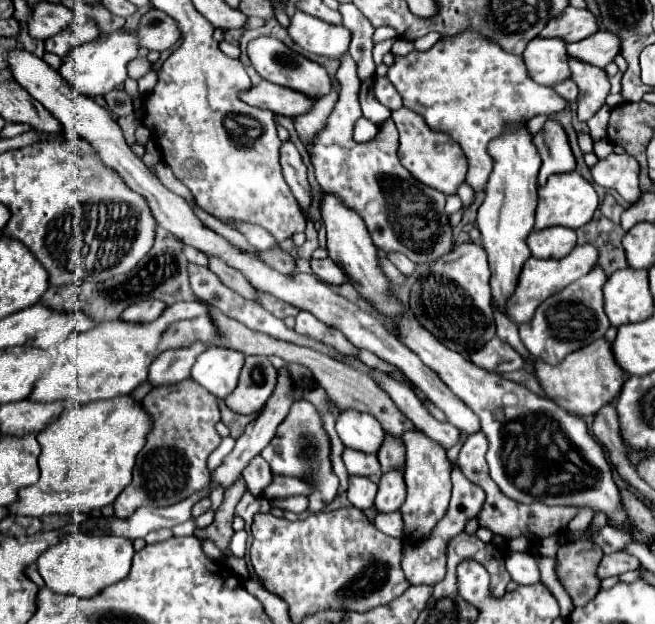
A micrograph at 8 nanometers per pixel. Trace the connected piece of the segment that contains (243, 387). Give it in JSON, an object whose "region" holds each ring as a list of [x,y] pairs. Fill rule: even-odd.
{"region":[[[245,356],[237,388],[225,398],[227,408],[237,414],[259,412],[277,384],[277,370],[267,356]]]}

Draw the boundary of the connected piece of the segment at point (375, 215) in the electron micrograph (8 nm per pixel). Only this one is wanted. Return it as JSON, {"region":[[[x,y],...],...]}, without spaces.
{"region":[[[350,54],[340,59],[336,78],[342,88],[325,130],[313,138],[311,162],[315,166],[315,176],[321,188],[339,200],[353,212],[357,212],[375,246],[383,252],[403,252],[415,264],[431,264],[451,252],[453,248],[453,228],[445,212],[445,194],[419,184],[407,172],[399,158],[397,146],[399,136],[391,118],[379,128],[379,134],[365,144],[353,140],[354,123],[362,116],[359,103],[361,82],[357,77],[357,64]]]}

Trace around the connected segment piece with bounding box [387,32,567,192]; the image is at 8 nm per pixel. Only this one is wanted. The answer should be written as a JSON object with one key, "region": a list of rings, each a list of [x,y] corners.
{"region":[[[461,32],[459,36],[443,38],[439,40],[431,50],[427,52],[409,52],[407,56],[395,56],[393,66],[389,66],[387,72],[389,80],[397,88],[397,92],[403,98],[405,108],[421,114],[425,122],[433,130],[447,132],[455,142],[461,144],[467,160],[469,160],[469,172],[467,172],[467,184],[471,184],[477,192],[481,192],[489,180],[489,174],[493,170],[493,160],[489,156],[489,142],[505,132],[507,126],[525,126],[533,116],[545,114],[553,116],[561,112],[567,106],[567,100],[563,100],[553,88],[539,86],[527,76],[525,64],[521,56],[503,52],[497,44],[485,40],[483,36],[475,32]]]}

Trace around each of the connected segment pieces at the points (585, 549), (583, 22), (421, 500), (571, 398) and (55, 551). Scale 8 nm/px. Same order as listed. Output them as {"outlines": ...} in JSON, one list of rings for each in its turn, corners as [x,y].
{"outlines":[[[[589,540],[567,542],[557,550],[555,574],[571,596],[573,606],[587,604],[599,592],[599,578],[595,572],[601,558],[603,550]]],[[[567,6],[563,14],[549,20],[547,26],[541,30],[539,36],[543,38],[561,38],[565,42],[579,42],[587,36],[591,36],[597,30],[595,16],[585,8],[577,10],[573,6]]],[[[419,430],[405,432],[403,444],[407,448],[407,468],[405,468],[405,484],[407,484],[407,498],[401,506],[403,516],[403,542],[417,544],[425,540],[435,524],[445,516],[451,498],[451,464],[447,460],[447,452],[441,444],[433,442]]],[[[605,338],[569,354],[559,366],[535,360],[535,376],[553,402],[579,416],[593,416],[593,412],[599,412],[605,404],[613,404],[625,380],[623,372],[619,372],[619,364],[615,364],[615,356],[611,356],[611,342]]],[[[67,534],[57,546],[51,546],[43,556],[39,556],[39,574],[45,586],[57,594],[73,594],[79,598],[91,598],[103,588],[123,580],[131,570],[133,542],[119,536],[87,536],[87,534]]]]}

